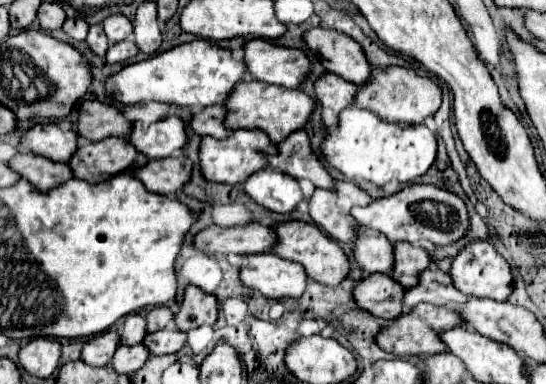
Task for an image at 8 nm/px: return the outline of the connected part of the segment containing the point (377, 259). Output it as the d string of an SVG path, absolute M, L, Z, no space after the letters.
M358 226L356 228L356 240L354 240L354 258L358 266L366 272L384 272L388 274L392 268L392 246L386 236L380 232L368 228L368 226Z

